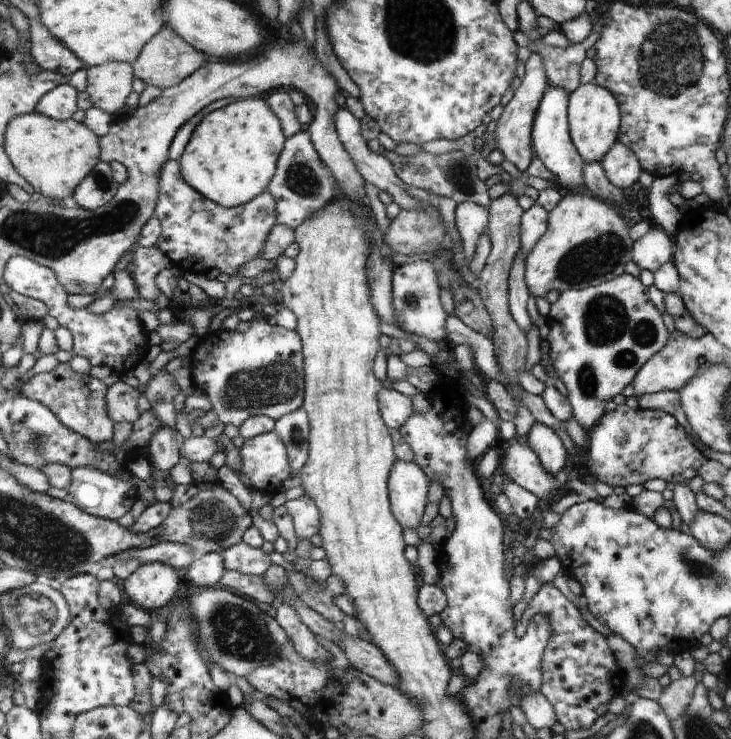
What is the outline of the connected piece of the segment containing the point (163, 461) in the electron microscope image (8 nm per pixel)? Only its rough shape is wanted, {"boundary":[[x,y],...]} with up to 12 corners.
{"boundary":[[165,426],[148,446],[160,472],[182,460],[175,427]]}

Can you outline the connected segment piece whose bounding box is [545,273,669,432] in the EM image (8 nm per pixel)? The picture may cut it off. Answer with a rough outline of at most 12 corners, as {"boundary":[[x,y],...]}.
{"boundary":[[640,278],[561,292],[545,317],[572,414],[669,342]]}

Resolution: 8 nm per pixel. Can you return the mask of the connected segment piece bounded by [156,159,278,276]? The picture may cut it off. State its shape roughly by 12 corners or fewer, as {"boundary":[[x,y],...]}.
{"boundary":[[162,168],[157,247],[180,269],[236,275],[278,223],[269,190],[224,208]]}

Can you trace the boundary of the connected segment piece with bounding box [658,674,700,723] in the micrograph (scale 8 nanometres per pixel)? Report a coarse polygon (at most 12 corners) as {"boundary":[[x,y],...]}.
{"boundary":[[699,674],[666,685],[658,702],[670,721],[686,712]]}

